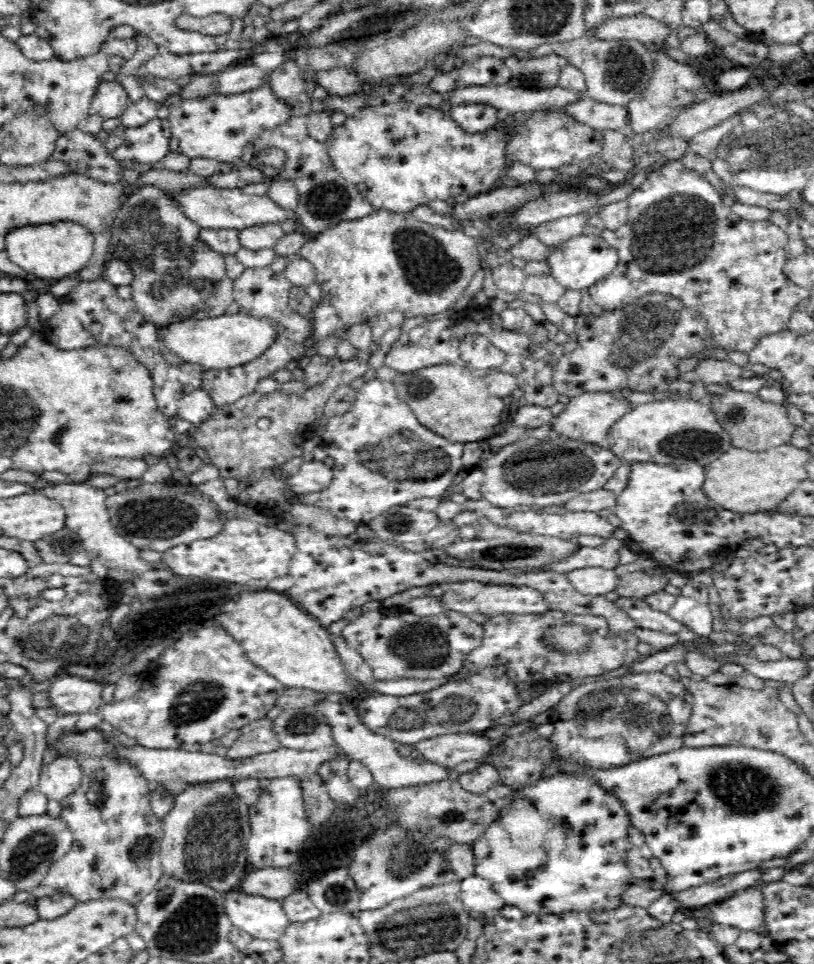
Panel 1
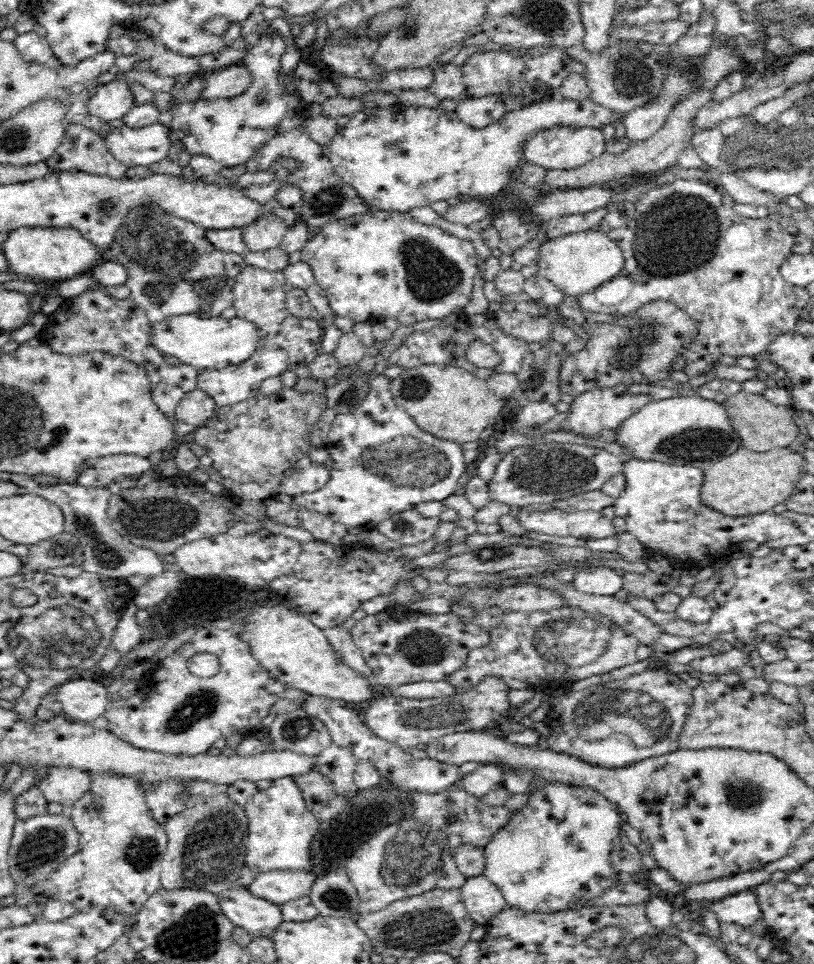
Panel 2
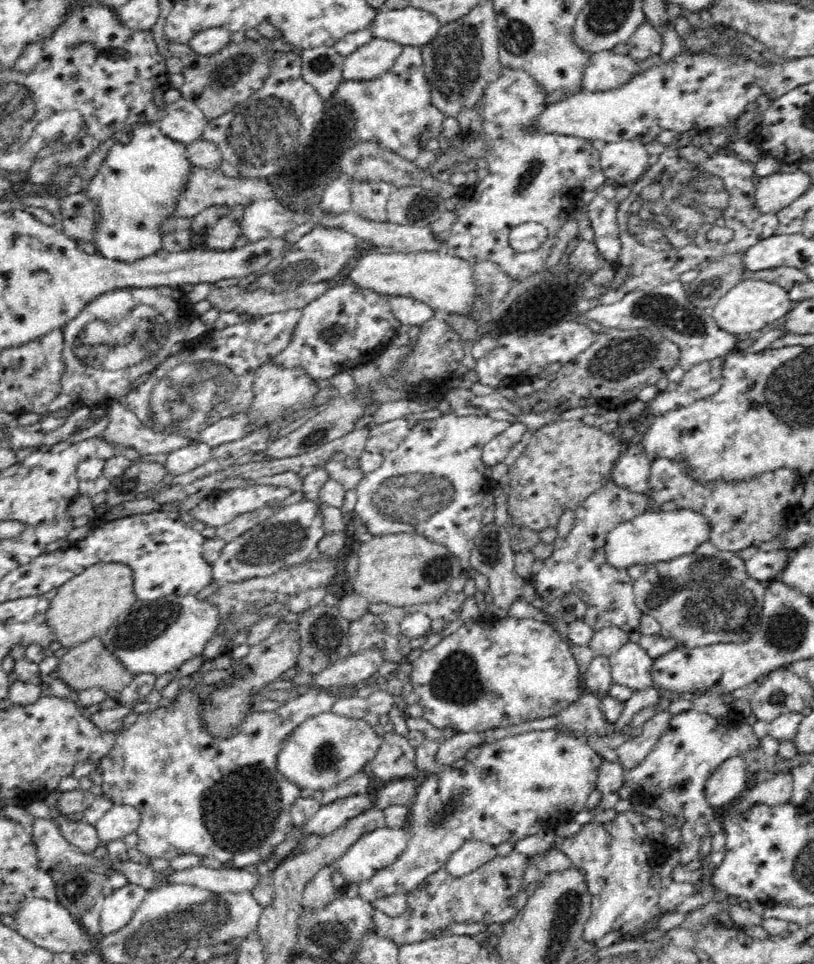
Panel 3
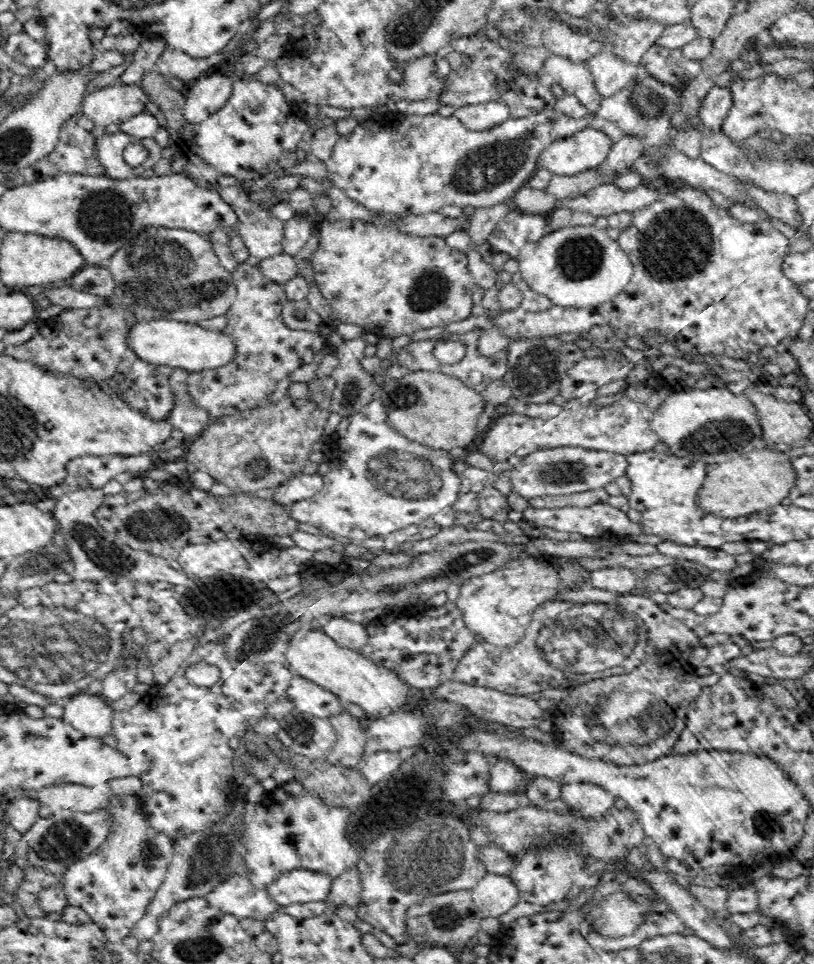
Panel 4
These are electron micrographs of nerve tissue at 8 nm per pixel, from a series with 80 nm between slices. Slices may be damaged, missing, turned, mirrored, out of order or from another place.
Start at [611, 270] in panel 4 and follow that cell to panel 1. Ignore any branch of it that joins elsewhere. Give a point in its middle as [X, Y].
[578, 264]

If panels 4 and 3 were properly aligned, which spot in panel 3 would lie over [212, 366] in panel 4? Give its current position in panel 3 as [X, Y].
[627, 526]

